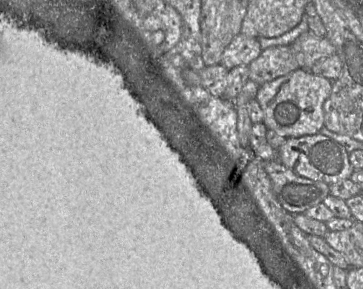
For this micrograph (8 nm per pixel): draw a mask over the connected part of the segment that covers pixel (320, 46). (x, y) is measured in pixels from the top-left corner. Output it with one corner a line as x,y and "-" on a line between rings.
310,31
302,33
289,45
300,69
310,69
317,61
336,53
335,47
326,38
318,38

